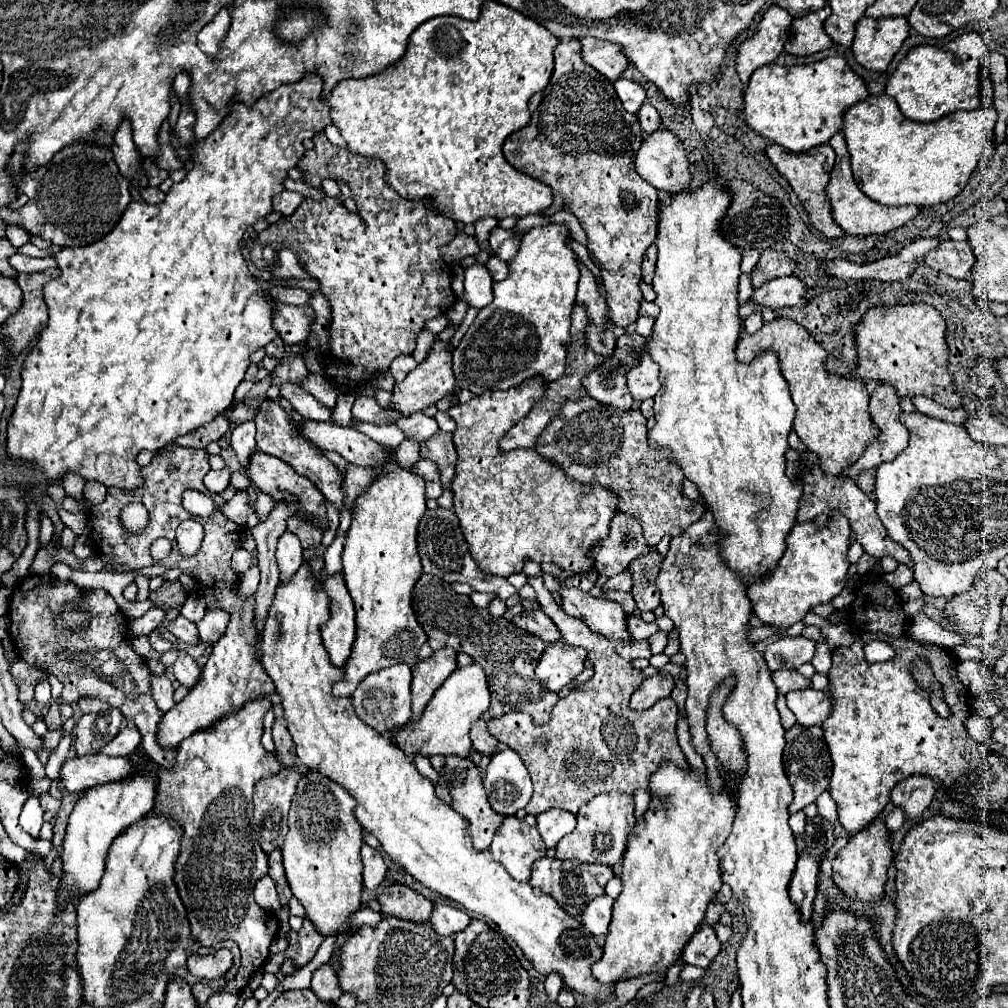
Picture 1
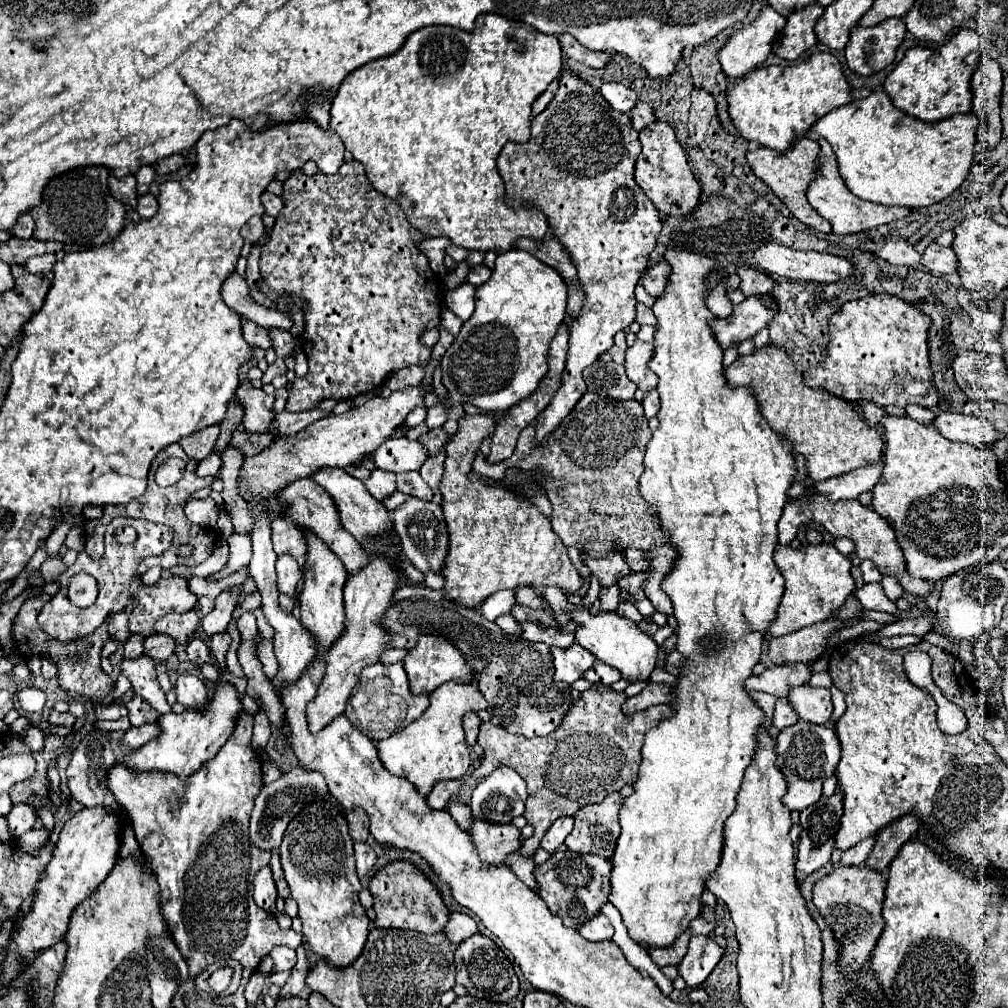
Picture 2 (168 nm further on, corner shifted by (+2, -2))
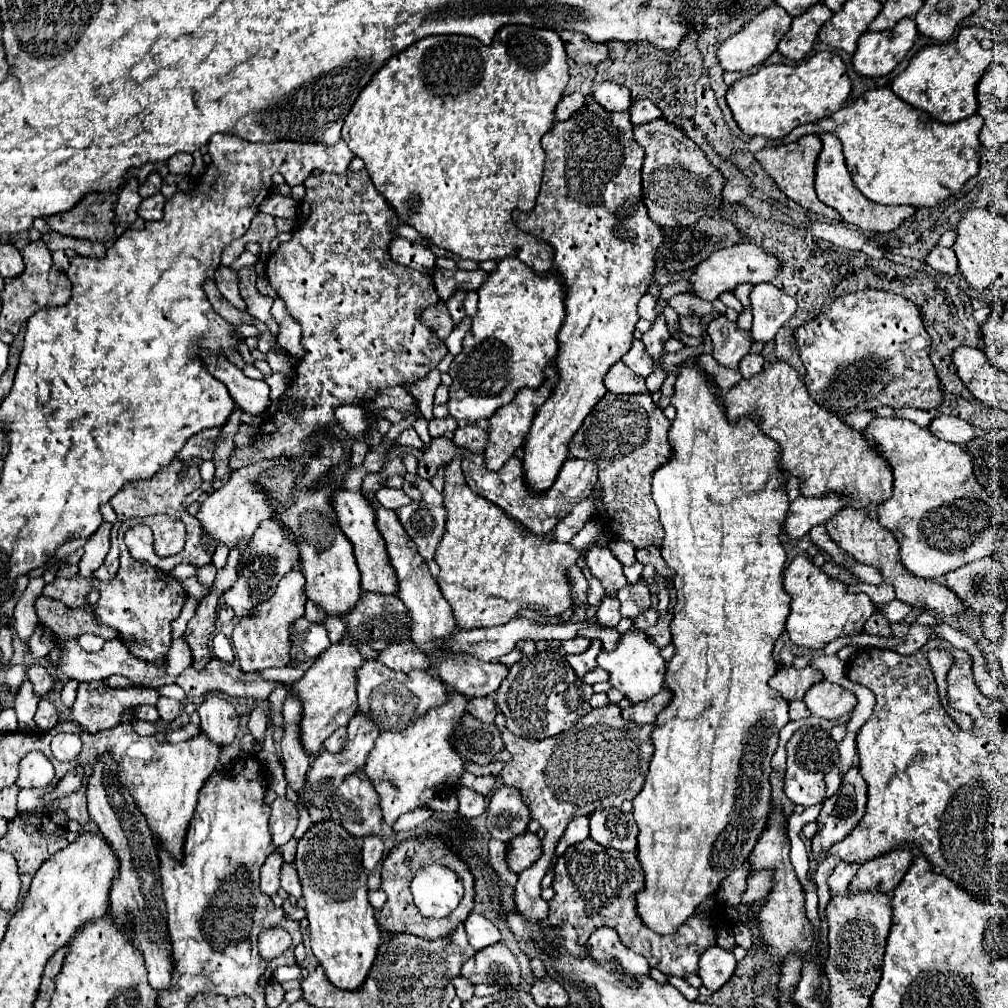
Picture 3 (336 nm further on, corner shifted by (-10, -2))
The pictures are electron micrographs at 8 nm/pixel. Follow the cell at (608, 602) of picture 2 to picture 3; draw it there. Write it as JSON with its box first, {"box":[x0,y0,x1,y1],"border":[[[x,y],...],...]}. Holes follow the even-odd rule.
{"box":[596,596,622,628],"border":[[[604,596],[596,618],[598,618],[600,624],[604,624],[608,628],[614,628],[622,618],[620,616],[620,600],[616,596]]]}

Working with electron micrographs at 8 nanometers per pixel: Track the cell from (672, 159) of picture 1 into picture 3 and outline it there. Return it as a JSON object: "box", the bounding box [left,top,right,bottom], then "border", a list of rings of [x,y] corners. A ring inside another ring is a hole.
{"box":[634,118,722,226],"border":[[[658,118],[634,126],[638,144],[646,150],[642,166],[642,194],[650,218],[664,226],[690,226],[702,216],[714,216],[722,204],[722,174],[706,160],[702,150],[682,132],[682,128]]]}

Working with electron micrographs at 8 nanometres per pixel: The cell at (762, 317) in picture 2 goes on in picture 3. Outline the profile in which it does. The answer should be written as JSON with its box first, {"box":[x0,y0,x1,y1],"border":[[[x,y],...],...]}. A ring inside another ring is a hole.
{"box":[708,314,754,368],"border":[[[724,314],[708,324],[708,334],[714,344],[714,358],[728,368],[738,368],[738,362],[750,352],[754,344],[752,334],[740,330],[738,324],[730,322]]]}

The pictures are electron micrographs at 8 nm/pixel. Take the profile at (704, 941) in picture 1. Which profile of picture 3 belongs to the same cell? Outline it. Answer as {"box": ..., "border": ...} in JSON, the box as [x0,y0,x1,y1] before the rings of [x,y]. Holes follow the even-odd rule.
{"box":[698,946,736,992],"border":[[[710,946],[700,956],[698,976],[710,992],[716,992],[732,976],[734,968],[736,968],[736,958],[732,952],[720,946]]]}

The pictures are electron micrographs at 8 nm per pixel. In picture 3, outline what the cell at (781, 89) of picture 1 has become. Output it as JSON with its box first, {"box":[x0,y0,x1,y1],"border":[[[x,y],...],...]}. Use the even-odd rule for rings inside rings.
{"box":[726,52,852,140],"border":[[[816,52],[814,56],[810,56],[808,60],[804,60],[800,64],[794,64],[794,66],[772,64],[772,66],[760,68],[756,74],[744,76],[742,80],[734,82],[728,88],[726,102],[734,114],[734,120],[738,122],[740,130],[746,136],[764,136],[770,140],[782,140],[796,126],[818,122],[818,120],[834,114],[836,110],[840,110],[844,106],[844,102],[848,100],[850,92],[852,92],[852,84],[850,84],[850,78],[846,74],[846,66],[844,66],[842,58],[838,54],[832,54],[832,52]]]}

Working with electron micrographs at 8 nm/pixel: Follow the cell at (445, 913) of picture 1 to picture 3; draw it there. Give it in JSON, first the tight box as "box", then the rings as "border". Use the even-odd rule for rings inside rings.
{"box":[464,912,502,950],"border":[[[472,912],[472,914],[466,918],[464,926],[466,926],[468,942],[470,942],[470,946],[472,946],[474,950],[482,950],[482,948],[486,948],[486,946],[490,946],[490,944],[502,940],[498,928],[496,928],[488,918],[484,918],[482,914]]]}

